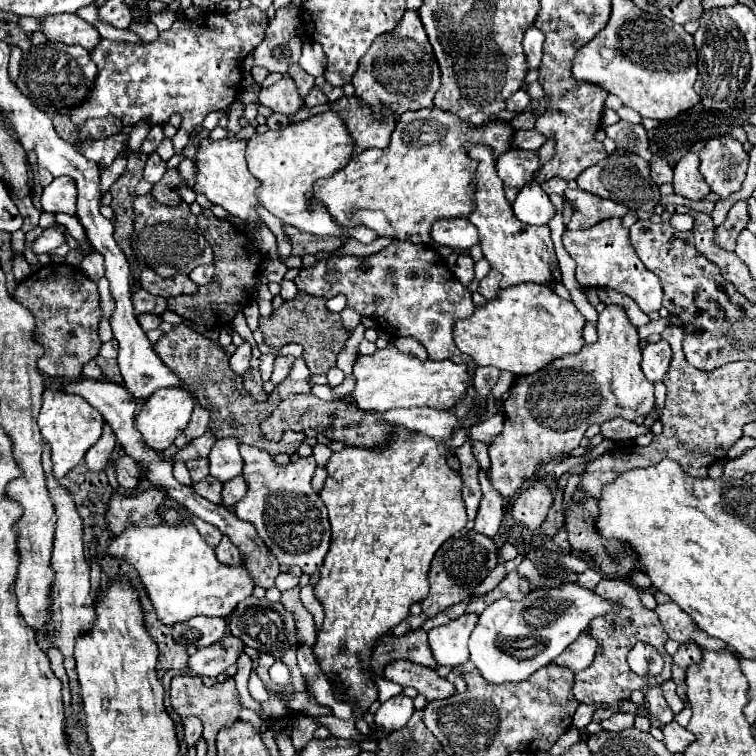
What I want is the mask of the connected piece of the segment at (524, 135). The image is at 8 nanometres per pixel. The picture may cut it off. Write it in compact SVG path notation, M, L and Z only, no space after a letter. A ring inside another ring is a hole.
M535 129L531 131L515 131L513 135L513 147L517 149L539 149L543 145L543 135Z

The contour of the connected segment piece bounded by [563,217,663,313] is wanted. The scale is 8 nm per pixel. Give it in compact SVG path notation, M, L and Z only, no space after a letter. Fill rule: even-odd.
M603 219L595 227L571 231L565 229L563 245L567 253L575 259L575 279L581 287L609 287L619 293L629 295L645 313L659 311L663 299L663 285L659 277L651 273L641 259L637 257L635 249L629 243L629 229L621 227L621 219Z

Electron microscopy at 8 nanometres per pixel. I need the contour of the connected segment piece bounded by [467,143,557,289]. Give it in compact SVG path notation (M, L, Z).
M467 143L467 155L471 155L471 159L475 159L477 171L473 175L473 203L475 203L475 211L469 215L469 221L479 229L479 241L481 241L481 249L483 249L483 257L489 261L491 269L499 271L503 275L501 279L501 287L511 287L511 285L519 285L525 281L535 281L535 283L543 283L547 285L549 281L553 281L551 277L551 265L557 263L555 251L553 251L553 243L549 237L549 227L527 227L525 223L519 223L511 211L511 205L507 203L505 195L503 195L503 183L497 177L495 171L495 155L491 151L491 147L483 145L475 145L475 143Z

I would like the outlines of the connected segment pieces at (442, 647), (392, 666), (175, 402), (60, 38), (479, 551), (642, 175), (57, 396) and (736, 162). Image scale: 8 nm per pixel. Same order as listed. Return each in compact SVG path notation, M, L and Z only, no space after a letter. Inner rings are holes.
M465 613L459 619L453 619L447 625L429 631L429 647L439 667L461 665L469 659L467 639L475 625L477 625L477 615Z
M397 659L395 663L389 663L383 669L383 677L403 687L415 687L417 693L423 695L427 701L445 699L455 693L455 687L447 679L439 677L435 669L411 663L407 659Z
M169 387L169 389L159 389L155 391L141 407L141 411L135 415L135 429L139 429L139 433L143 435L143 441L149 449L161 453L165 451L173 441L175 437L181 435L181 431L187 427L189 419L191 419L191 413L193 413L193 407L195 407L195 401L193 401L193 395L185 389L179 389L179 387Z
M75 13L63 15L47 15L47 19L39 19L41 33L55 43L65 45L81 45L83 49L93 49L99 43L99 33L93 25L79 19Z
M461 529L453 537L449 537L433 557L431 571L429 571L429 595L421 601L421 609L427 617L435 617L443 609L453 603L463 601L473 593L473 589L487 577L487 573L497 565L497 545L493 539L479 535L475 531Z
M617 149L615 153L611 153L607 159L603 159L601 163L589 167L587 171L583 171L583 175L577 179L579 189L589 191L593 195L599 195L603 199L611 199L611 201L619 201L625 207L629 207L631 211L653 211L655 205L661 199L659 193L659 185L653 183L651 175L649 175L649 163L643 161L637 155L631 155L623 149Z
M45 389L43 391L43 405L37 417L39 429L43 439L51 445L51 459L53 459L53 473L61 479L69 469L73 469L87 453L87 449L99 439L103 431L103 417L95 407L91 407L79 395L67 395L59 389Z
M731 135L713 137L707 141L703 151L699 151L699 157L701 173L711 187L711 193L715 193L719 199L727 199L741 189L749 155L739 141L735 141Z

